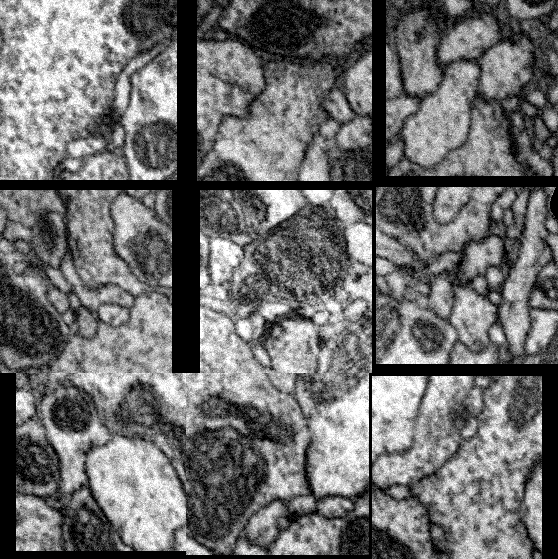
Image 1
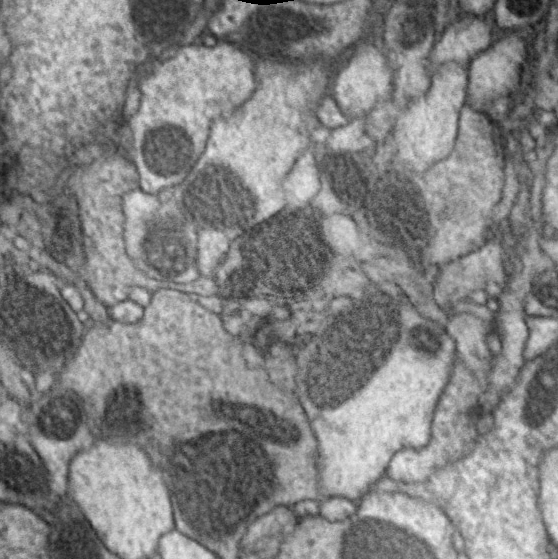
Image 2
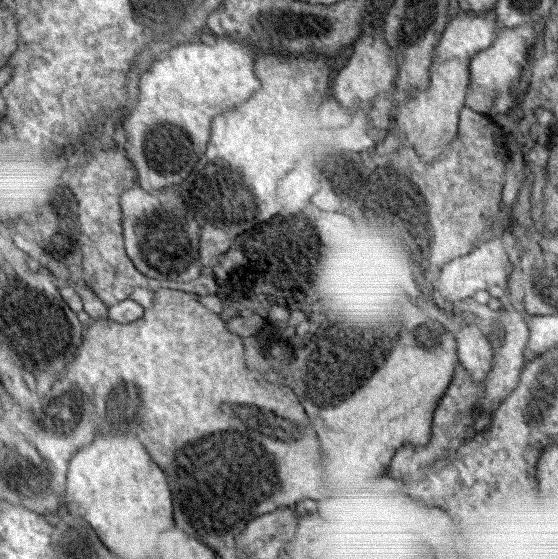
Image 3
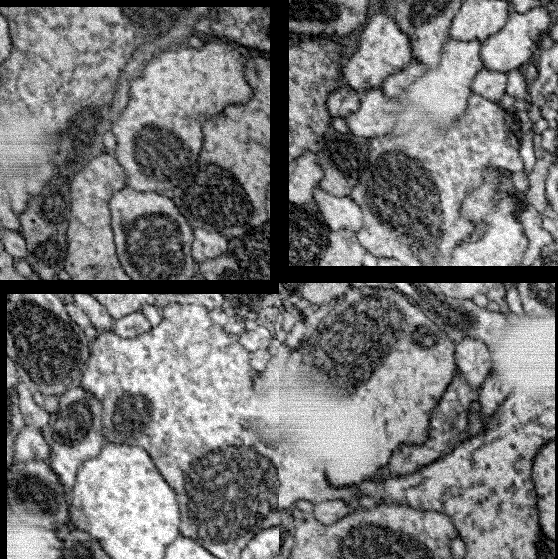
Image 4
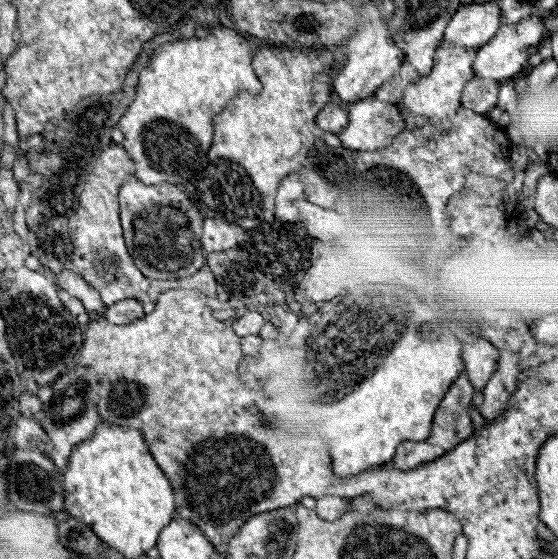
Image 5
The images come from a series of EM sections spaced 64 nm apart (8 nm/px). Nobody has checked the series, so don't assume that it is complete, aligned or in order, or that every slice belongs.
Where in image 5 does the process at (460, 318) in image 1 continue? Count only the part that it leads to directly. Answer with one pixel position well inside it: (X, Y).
(482, 358)

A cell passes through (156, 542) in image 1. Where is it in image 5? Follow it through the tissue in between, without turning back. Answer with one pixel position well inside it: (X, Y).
(112, 484)

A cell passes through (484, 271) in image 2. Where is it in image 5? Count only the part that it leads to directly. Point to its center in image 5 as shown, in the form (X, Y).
(482, 213)

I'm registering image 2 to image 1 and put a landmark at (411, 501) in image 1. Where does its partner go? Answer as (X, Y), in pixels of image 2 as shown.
(428, 498)

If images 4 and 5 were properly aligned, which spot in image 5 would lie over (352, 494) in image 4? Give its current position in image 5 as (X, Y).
(355, 491)

